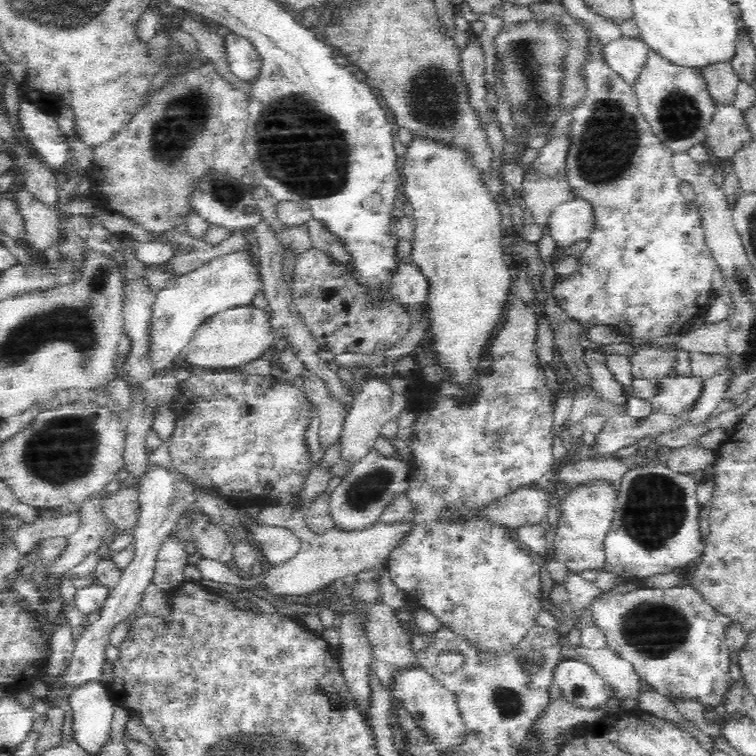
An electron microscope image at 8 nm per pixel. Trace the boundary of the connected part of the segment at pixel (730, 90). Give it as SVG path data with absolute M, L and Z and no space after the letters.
M711 65L701 70L713 105L732 106L736 96L739 76L731 65Z

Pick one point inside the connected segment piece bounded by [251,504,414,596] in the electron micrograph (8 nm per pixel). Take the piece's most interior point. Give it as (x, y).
(324, 558)

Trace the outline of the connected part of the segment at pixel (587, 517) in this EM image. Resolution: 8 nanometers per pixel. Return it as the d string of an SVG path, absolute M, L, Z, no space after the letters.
M592 479L583 485L576 485L569 489L564 495L564 500L560 504L560 516L558 516L558 528L554 536L554 558L557 565L566 567L569 572L580 574L584 571L602 569L606 562L605 538L610 530L612 519L615 515L616 502L618 500L619 487L616 487L608 479Z

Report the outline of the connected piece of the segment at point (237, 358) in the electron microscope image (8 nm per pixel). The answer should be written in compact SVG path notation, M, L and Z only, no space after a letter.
M252 305L238 306L214 314L203 322L190 340L185 360L194 366L204 366L207 370L239 370L248 362L264 356L264 353L276 344L270 320L268 310L259 310Z

